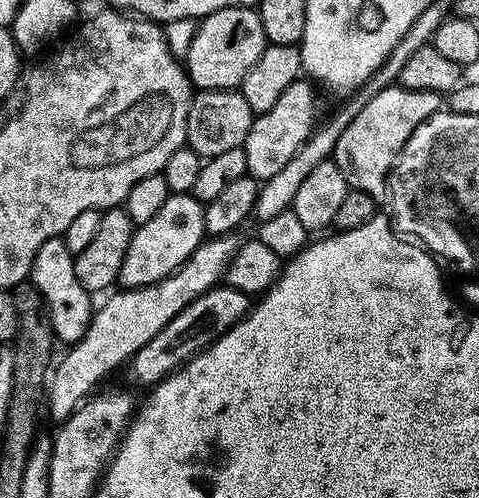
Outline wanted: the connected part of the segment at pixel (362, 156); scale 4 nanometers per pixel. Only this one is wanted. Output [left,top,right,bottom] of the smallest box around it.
[333,86,444,198]

